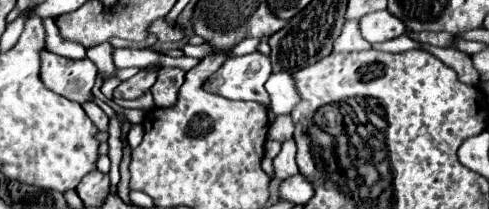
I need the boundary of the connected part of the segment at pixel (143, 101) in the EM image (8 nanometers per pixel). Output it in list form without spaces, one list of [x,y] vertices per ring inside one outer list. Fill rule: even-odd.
[[[148,90],[142,97],[136,100],[123,100],[123,99],[113,99],[115,103],[123,108],[128,109],[151,109],[154,107],[154,100],[152,97],[152,93]]]

